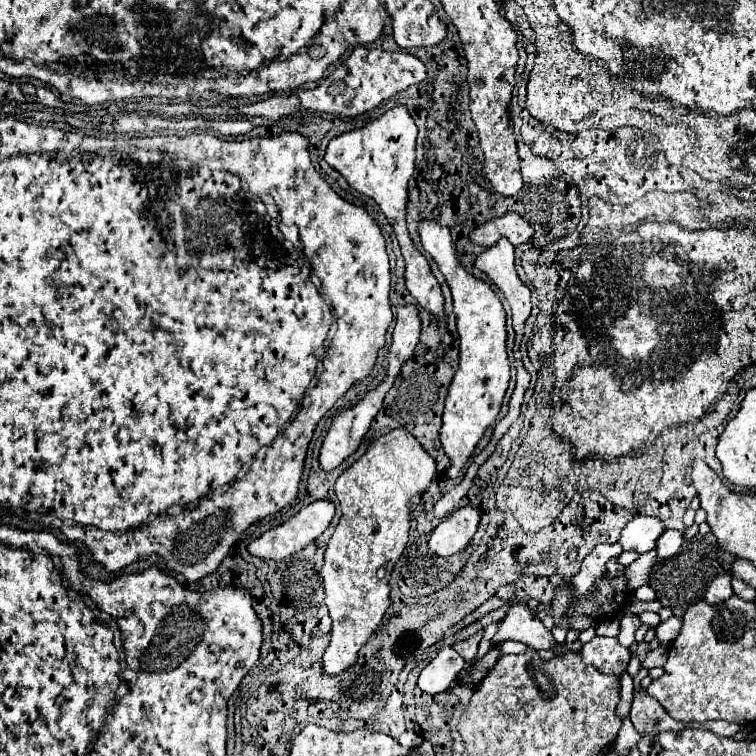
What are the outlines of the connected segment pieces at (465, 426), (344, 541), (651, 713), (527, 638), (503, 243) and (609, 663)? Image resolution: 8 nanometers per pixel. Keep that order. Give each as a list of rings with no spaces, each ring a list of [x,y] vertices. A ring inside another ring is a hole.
[[[424,221],[420,223],[420,237],[424,251],[430,253],[430,257],[438,263],[438,269],[446,277],[446,283],[452,291],[454,315],[460,335],[460,367],[448,391],[440,429],[442,447],[452,463],[448,469],[448,477],[454,479],[458,477],[464,463],[470,459],[476,443],[480,441],[488,425],[496,421],[496,415],[502,407],[502,399],[510,381],[510,363],[506,353],[506,311],[490,285],[482,279],[476,279],[460,265],[448,227]]]
[[[394,429],[388,435],[378,437],[366,449],[366,453],[336,479],[336,497],[342,507],[342,517],[334,535],[328,541],[322,565],[326,591],[324,603],[332,617],[330,645],[324,651],[324,669],[322,669],[324,673],[338,675],[350,665],[354,665],[362,643],[366,643],[368,639],[368,623],[374,623],[374,619],[382,619],[382,615],[386,613],[390,605],[390,587],[388,587],[390,571],[408,543],[410,497],[422,493],[434,479],[434,473],[436,461],[422,449],[416,437],[406,429]]]
[[[644,689],[634,693],[630,719],[640,735],[644,735],[648,731],[658,735],[660,731],[670,731],[670,729],[678,729],[678,727],[680,729],[706,729],[706,723],[682,723],[682,721],[672,719],[664,711],[664,707],[660,707],[660,703],[654,697],[650,697]]]
[[[516,603],[508,609],[506,617],[500,623],[500,631],[494,635],[494,645],[502,641],[520,641],[530,645],[535,650],[551,650],[557,656],[566,653],[558,647],[551,631],[544,627],[544,623],[534,615],[534,611],[524,603]],[[556,643],[556,647],[552,647]]]
[[[500,239],[494,247],[478,255],[474,265],[482,273],[486,273],[498,285],[498,289],[506,295],[512,307],[514,331],[516,331],[516,337],[520,339],[524,335],[522,331],[532,311],[532,303],[530,303],[530,289],[518,279],[518,273],[514,269],[514,245],[508,239]]]
[[[594,637],[580,651],[584,663],[594,665],[602,673],[614,673],[620,677],[630,661],[630,649],[622,647],[616,637]]]

